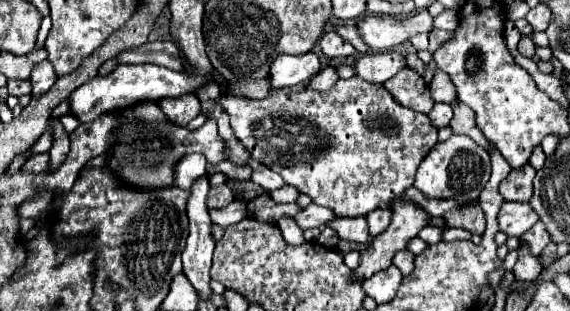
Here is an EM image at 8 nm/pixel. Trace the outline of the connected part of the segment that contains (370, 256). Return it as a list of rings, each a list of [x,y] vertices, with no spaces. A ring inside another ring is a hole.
[[[397,199],[391,207],[395,207],[391,225],[385,233],[371,239],[369,247],[361,253],[361,265],[355,269],[355,275],[359,279],[369,279],[377,271],[387,269],[395,253],[407,249],[407,243],[415,239],[419,231],[431,223],[431,217],[417,203]]]

